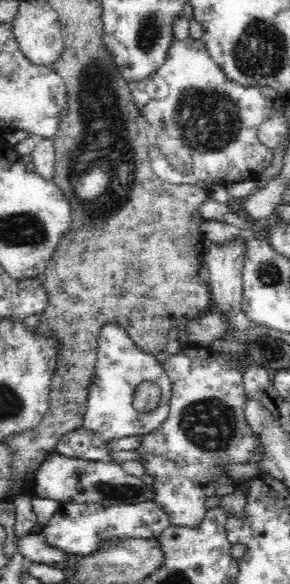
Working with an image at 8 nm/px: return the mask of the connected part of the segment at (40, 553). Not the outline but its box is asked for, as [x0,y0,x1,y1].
[16,533,70,565]

